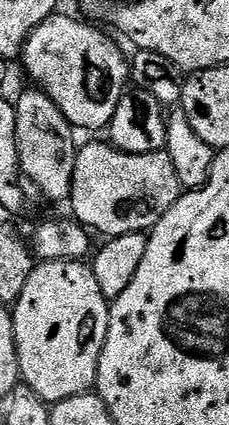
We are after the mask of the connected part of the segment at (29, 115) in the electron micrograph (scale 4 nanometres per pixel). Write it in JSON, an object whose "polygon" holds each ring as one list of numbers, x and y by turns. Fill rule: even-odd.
{"polygon":[[29,87,16,98,16,143,22,176,33,181,40,193,51,201,66,202,74,177,74,165,79,148,76,130,59,111,48,93,39,87]]}

